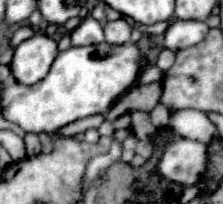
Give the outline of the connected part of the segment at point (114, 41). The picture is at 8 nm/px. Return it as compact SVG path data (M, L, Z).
M115 20L115 22L107 22L105 24L105 40L111 44L111 46L121 46L121 44L127 44L129 38L131 38L131 26L125 22L125 20Z

